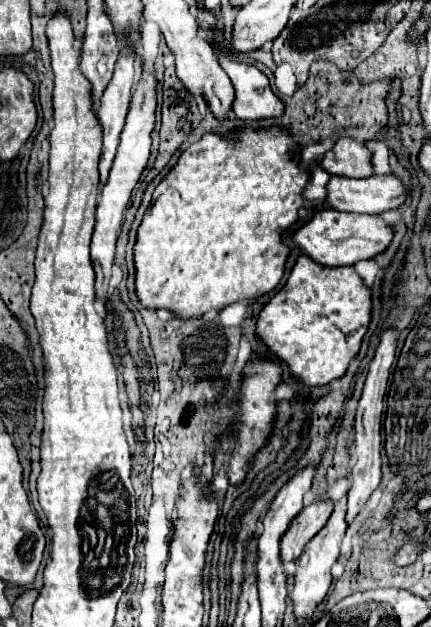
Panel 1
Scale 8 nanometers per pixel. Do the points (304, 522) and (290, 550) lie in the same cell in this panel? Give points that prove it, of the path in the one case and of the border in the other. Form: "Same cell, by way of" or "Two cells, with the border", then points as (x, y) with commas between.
Same cell, by way of (292, 535)

